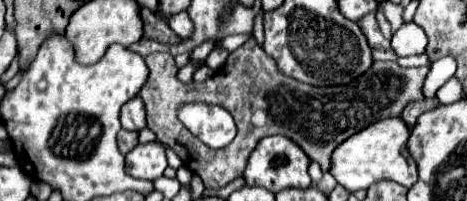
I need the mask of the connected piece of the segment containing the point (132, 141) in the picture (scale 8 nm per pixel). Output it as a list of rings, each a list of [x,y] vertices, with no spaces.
[[[121,129],[121,131],[119,131],[117,145],[119,145],[119,151],[121,151],[123,155],[127,155],[137,143],[139,143],[139,133],[137,133],[137,131],[127,131],[127,129]]]

